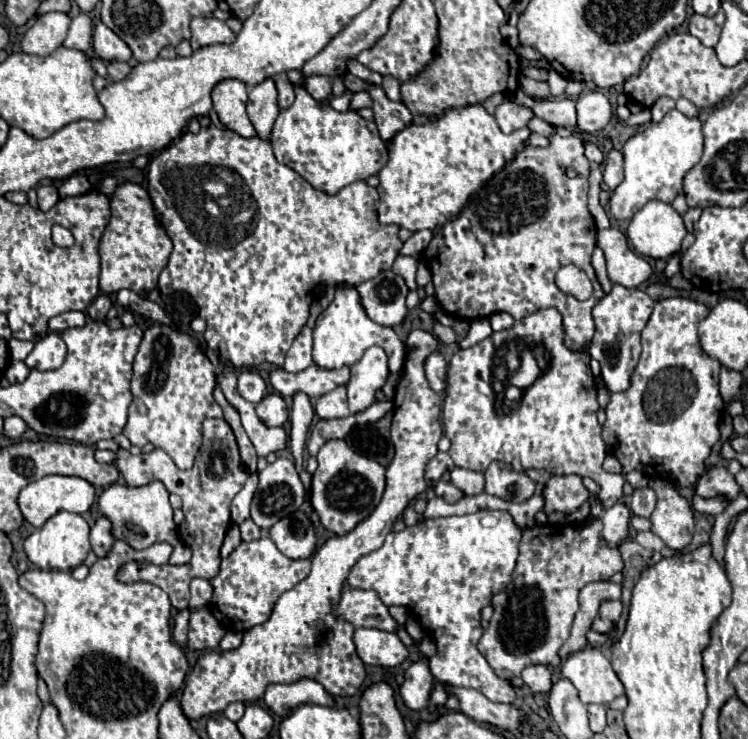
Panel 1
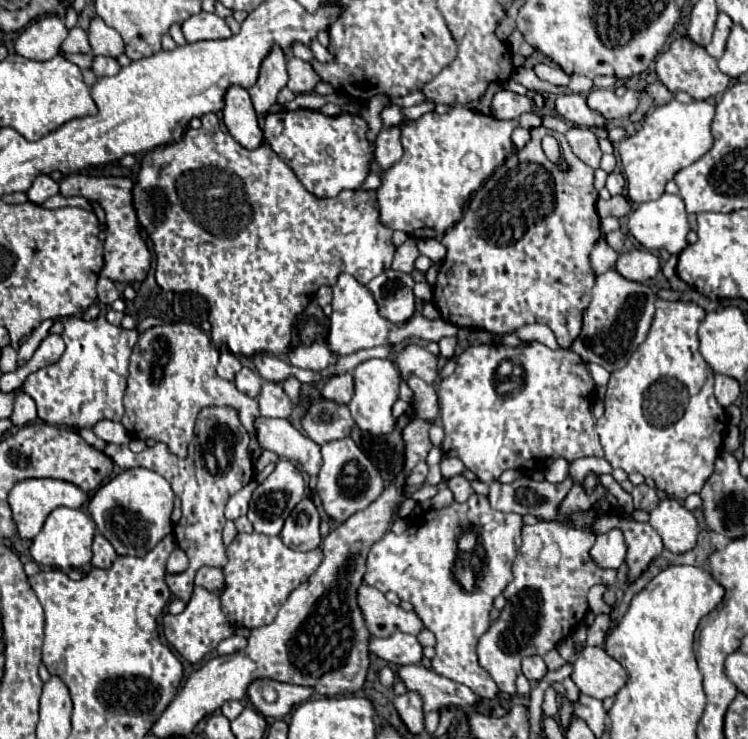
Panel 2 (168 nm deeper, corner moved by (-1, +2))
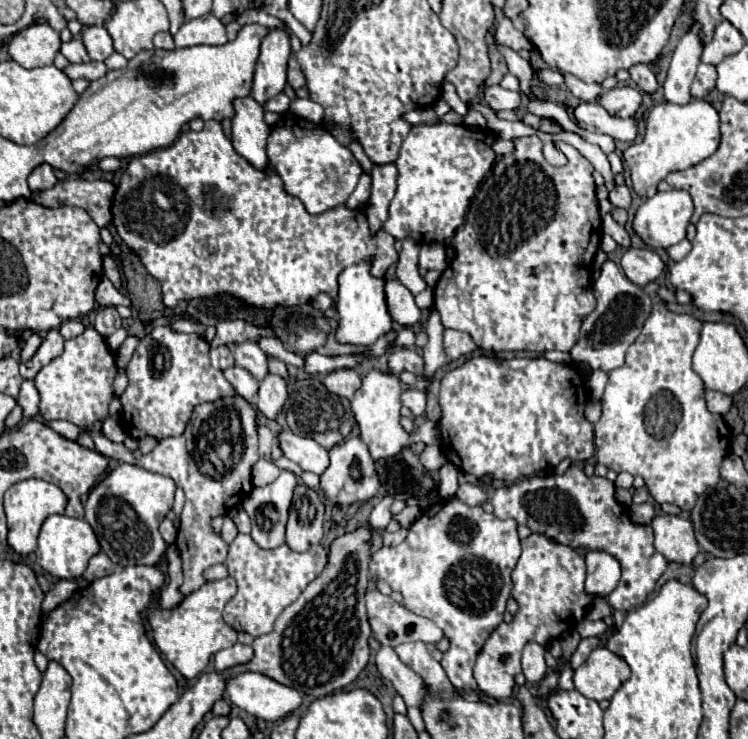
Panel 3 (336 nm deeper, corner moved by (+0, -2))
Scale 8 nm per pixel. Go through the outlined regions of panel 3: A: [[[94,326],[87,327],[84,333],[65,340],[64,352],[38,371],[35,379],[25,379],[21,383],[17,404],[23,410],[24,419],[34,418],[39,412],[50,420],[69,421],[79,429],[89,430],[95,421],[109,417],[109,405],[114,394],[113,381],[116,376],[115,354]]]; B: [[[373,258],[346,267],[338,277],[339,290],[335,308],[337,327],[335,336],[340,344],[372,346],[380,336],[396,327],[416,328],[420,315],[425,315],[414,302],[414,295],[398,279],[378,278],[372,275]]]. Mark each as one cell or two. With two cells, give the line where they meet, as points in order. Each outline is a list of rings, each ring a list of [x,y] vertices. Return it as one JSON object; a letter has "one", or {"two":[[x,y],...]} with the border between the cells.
{"A":{"two":[[34,380],[35,388],[39,394],[39,411]]},"B":{"two":[[385,280],[385,303],[394,325]]}}

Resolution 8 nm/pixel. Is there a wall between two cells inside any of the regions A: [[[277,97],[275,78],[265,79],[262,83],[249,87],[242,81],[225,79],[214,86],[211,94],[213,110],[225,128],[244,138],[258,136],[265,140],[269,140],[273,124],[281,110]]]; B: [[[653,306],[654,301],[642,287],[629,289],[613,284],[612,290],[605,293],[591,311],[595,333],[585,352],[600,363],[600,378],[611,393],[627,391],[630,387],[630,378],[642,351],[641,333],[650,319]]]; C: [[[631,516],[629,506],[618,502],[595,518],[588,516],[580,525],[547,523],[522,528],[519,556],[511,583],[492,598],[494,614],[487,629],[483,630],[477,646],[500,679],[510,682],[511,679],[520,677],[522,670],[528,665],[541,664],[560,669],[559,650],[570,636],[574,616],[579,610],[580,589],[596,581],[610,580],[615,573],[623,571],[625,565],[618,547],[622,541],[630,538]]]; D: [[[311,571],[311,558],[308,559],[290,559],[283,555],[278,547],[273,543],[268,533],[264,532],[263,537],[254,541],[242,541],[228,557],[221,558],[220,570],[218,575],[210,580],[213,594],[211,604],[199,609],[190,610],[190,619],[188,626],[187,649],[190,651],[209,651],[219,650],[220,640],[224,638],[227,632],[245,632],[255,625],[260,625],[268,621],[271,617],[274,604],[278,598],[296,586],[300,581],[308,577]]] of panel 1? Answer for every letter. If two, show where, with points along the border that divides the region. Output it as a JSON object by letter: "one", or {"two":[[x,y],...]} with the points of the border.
{"A":{"two":[[248,87],[247,100],[245,102],[246,114],[257,135]]},"B":"one","C":{"two":[[599,516],[602,524],[601,537],[610,546],[617,548]]},"D":{"two":[[209,606],[213,616],[227,631]]}}

